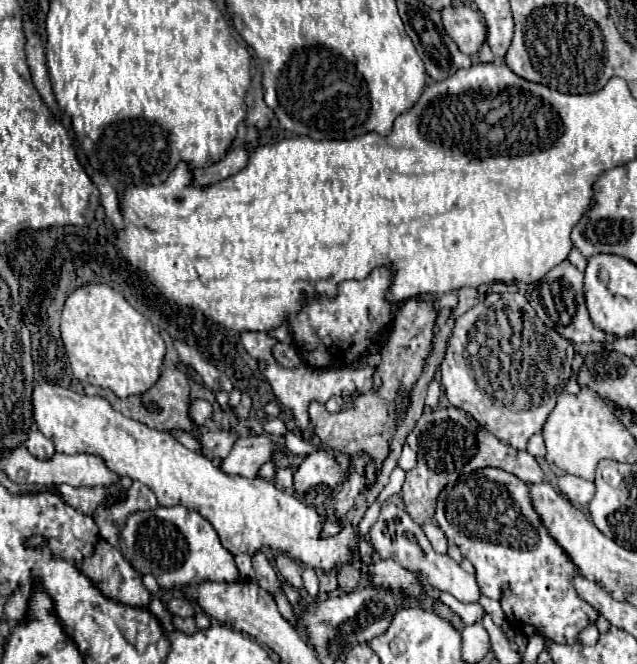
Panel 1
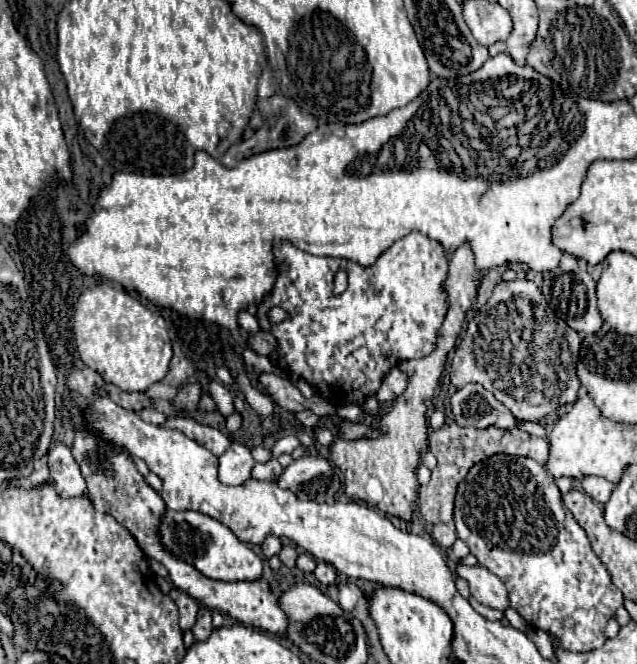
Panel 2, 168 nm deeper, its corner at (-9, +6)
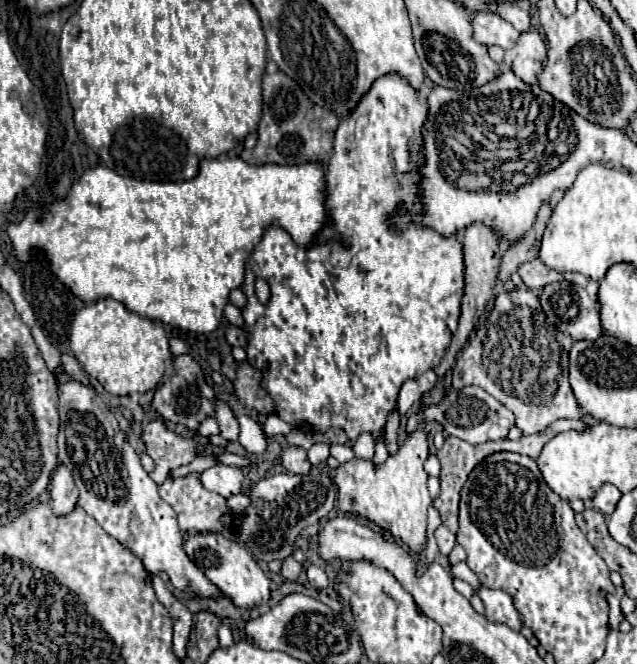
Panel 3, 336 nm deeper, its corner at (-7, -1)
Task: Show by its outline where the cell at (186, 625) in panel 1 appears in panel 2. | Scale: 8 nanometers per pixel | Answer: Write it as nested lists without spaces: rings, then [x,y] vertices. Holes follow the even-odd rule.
[[[202,606],[198,612],[198,620],[192,626],[192,634],[196,640],[206,640],[210,636],[210,632],[212,632],[212,614],[208,608]]]

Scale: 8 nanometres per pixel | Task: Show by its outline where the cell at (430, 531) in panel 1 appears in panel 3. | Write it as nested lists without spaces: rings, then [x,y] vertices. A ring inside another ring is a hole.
[[[440,525],[440,527],[434,531],[434,537],[436,537],[436,541],[438,541],[440,553],[442,553],[442,555],[450,555],[452,547],[456,545],[456,537],[454,537],[444,525]]]

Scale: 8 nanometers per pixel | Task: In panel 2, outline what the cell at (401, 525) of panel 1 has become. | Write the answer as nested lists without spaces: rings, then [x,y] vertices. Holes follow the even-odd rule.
[[[462,562],[454,564],[456,568],[456,576],[464,578],[470,586],[470,594],[486,606],[498,608],[498,610],[506,610],[508,608],[508,592],[504,588],[504,582],[494,576],[490,570],[482,568],[482,566],[466,566]]]

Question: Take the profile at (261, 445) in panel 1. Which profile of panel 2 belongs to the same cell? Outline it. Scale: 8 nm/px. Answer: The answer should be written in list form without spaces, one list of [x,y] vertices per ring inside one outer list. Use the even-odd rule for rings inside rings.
[[[232,442],[232,446],[218,458],[218,462],[218,478],[228,486],[246,482],[256,464],[252,458],[252,450],[242,442]]]

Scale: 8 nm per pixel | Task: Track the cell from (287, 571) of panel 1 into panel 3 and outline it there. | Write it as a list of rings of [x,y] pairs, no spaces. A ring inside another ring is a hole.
[[[288,557],[288,559],[282,561],[280,573],[282,573],[284,579],[288,579],[288,581],[296,581],[296,577],[300,575],[300,571],[302,571],[302,565],[300,565],[294,557]]]

